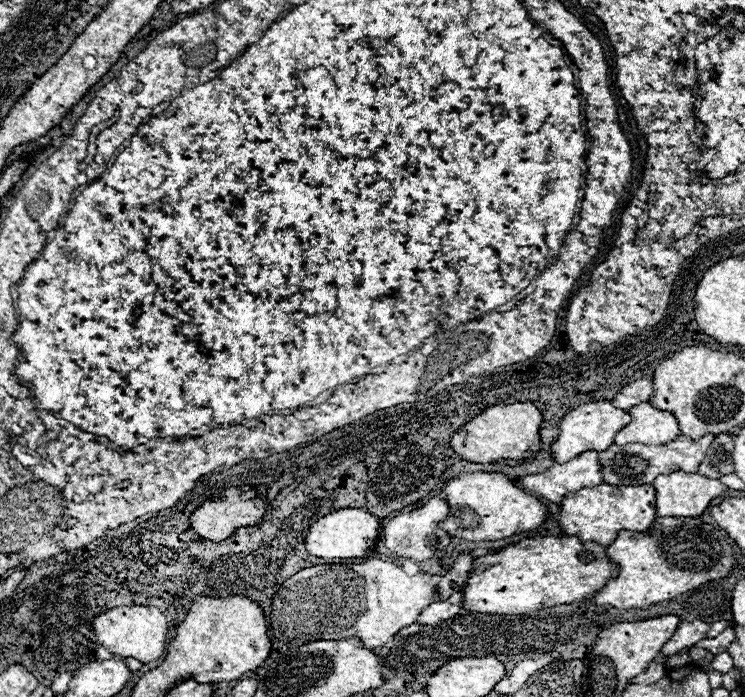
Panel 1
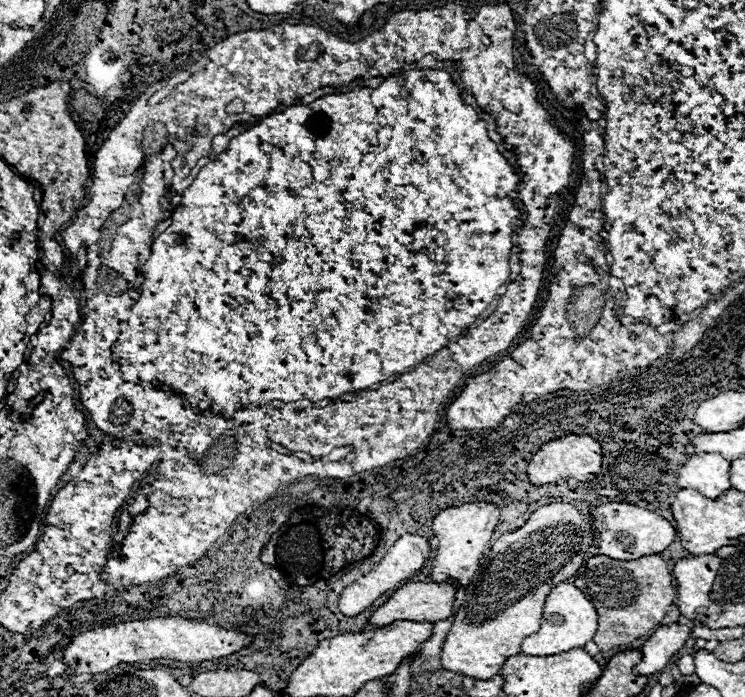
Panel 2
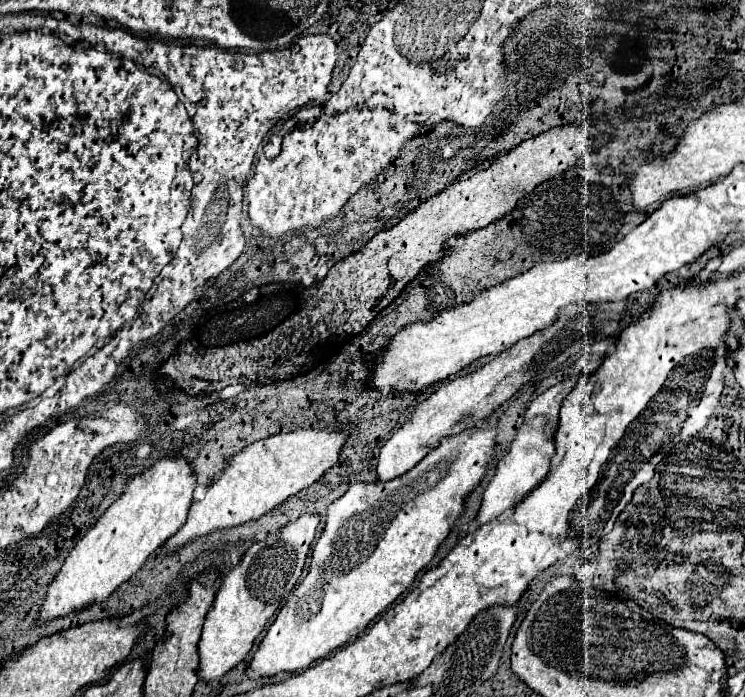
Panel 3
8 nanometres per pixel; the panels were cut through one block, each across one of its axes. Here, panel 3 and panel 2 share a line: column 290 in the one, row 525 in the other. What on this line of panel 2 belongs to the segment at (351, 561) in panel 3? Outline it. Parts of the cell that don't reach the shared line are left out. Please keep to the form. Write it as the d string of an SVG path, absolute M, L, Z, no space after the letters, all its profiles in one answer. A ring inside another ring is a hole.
M606 502L590 506L590 516L598 528L598 552L616 560L636 560L646 554L660 554L676 540L676 528L656 512L628 504L628 502Z

